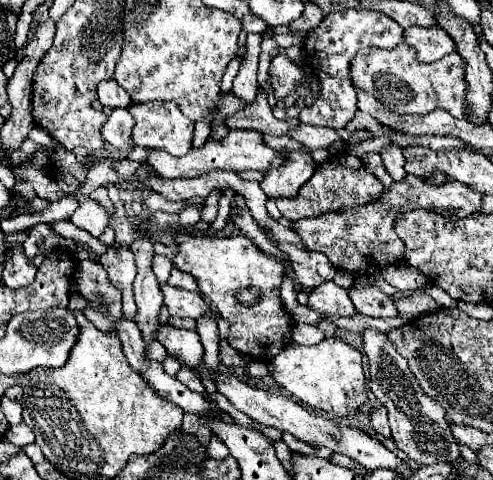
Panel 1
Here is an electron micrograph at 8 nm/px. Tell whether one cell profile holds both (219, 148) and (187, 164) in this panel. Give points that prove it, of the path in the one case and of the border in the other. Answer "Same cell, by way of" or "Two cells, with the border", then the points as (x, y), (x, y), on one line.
Same cell, by way of (203, 158)

